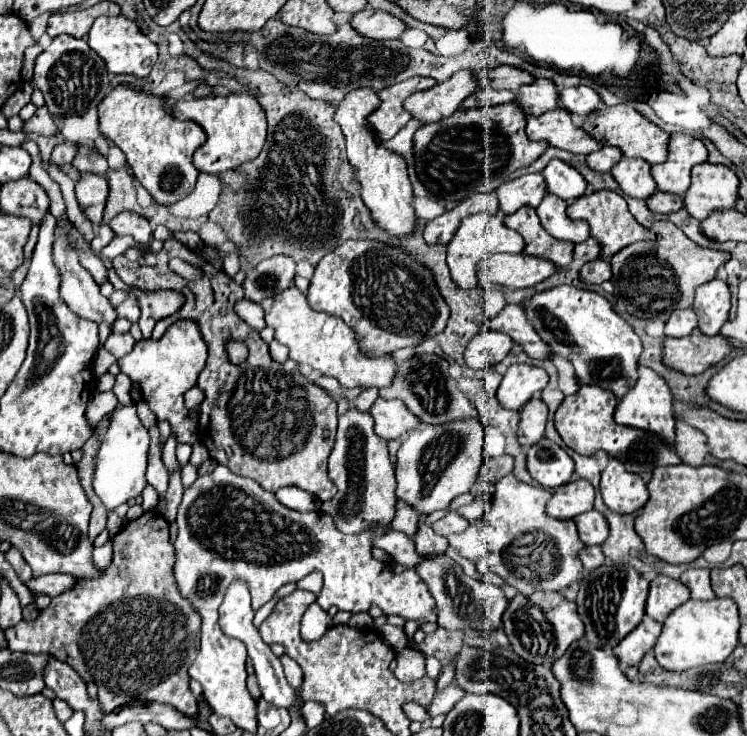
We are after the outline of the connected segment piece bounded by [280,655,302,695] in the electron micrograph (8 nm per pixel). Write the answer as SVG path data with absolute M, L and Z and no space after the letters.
M282 655L280 657L282 661L282 667L284 667L284 675L286 675L286 681L296 689L296 693L300 695L300 683L302 683L302 669L288 657L288 655Z

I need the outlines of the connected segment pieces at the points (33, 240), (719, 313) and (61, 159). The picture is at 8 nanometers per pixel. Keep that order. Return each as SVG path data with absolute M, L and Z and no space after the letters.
M33 224L31 227L30 235L28 242L26 243L24 247L24 257L30 261L34 247L38 240L38 233L39 233L40 226Z
M712 279L696 289L694 311L698 315L698 327L704 335L718 335L720 327L728 321L730 311L730 287L720 279Z
M62 141L60 145L56 145L54 147L54 151L52 151L52 161L56 163L56 165L62 165L62 163L70 163L74 157L76 157L76 153L78 153L78 143L72 143L72 141Z

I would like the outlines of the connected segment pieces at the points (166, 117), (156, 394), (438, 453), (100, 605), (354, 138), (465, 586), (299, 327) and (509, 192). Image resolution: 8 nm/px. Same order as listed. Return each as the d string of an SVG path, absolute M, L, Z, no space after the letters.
M118 85L102 99L98 115L102 135L124 151L130 169L156 203L172 205L194 191L198 171L192 165L192 153L206 141L206 133L194 121L178 121L166 97L146 93L132 85Z
M178 319L166 329L162 339L142 339L134 345L132 353L124 355L118 361L120 371L140 385L142 399L150 405L154 415L158 419L170 421L178 443L193 444L199 440L199 425L188 417L188 409L184 407L184 393L196 385L198 375L206 365L206 359L208 345L202 337L198 323L194 319Z
M468 417L468 419L458 419L458 421L450 421L444 425L426 425L422 423L418 429L410 431L404 441L402 447L398 451L398 461L396 461L396 495L404 501L408 501L408 505L412 505L418 515L430 515L436 509L444 509L450 505L450 501L466 491L470 491L472 483L478 477L480 465L482 465L482 453L484 453L484 425L478 417Z
M146 511L142 517L126 523L124 529L114 535L114 561L106 569L104 577L82 579L80 585L68 593L52 597L50 605L42 609L36 619L22 619L20 623L8 627L8 649L50 653L68 663L84 679L84 683L96 683L100 709L104 715L136 701L158 701L176 707L180 713L198 717L198 701L188 689L188 665L192 665L196 659L200 617L196 617L188 601L180 597L172 577L172 565L174 545L168 537L168 521L156 511Z
M360 87L350 91L344 101L338 105L334 113L334 121L342 127L342 133L346 137L346 149L348 159L354 169L358 169L358 179L362 177L362 193L364 203L368 205L374 221L390 231L392 235L408 235L414 229L416 215L410 205L412 201L412 183L408 179L408 165L406 159L390 149L384 147L384 143L376 137L376 133L370 129L368 117L380 107L380 97L374 89Z
M446 553L422 557L420 563L416 565L416 573L422 577L422 581L428 585L432 597L436 599L436 605L440 609L440 613L438 613L440 627L488 633L502 625L502 613L508 605L508 599L504 597L504 593L496 585L480 583L478 579L464 575L462 567L456 565Z
M296 285L276 293L274 297L262 299L260 305L266 311L266 325L276 331L274 339L290 349L290 359L296 363L306 363L324 375L336 377L342 387L362 385L380 389L392 383L392 377L396 375L396 363L390 359L390 355L380 359L360 355L352 329L340 317L312 311L306 303L306 295L300 293Z
M532 173L532 175L524 175L524 177L518 177L518 179L506 181L504 185L500 185L496 189L496 195L498 195L500 209L502 209L504 215L514 213L522 205L538 207L542 197L546 195L544 175Z

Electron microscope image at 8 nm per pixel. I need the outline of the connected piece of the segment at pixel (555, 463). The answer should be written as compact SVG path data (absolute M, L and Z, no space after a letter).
M542 439L528 451L528 471L544 487L566 485L574 475L574 461L550 439Z

